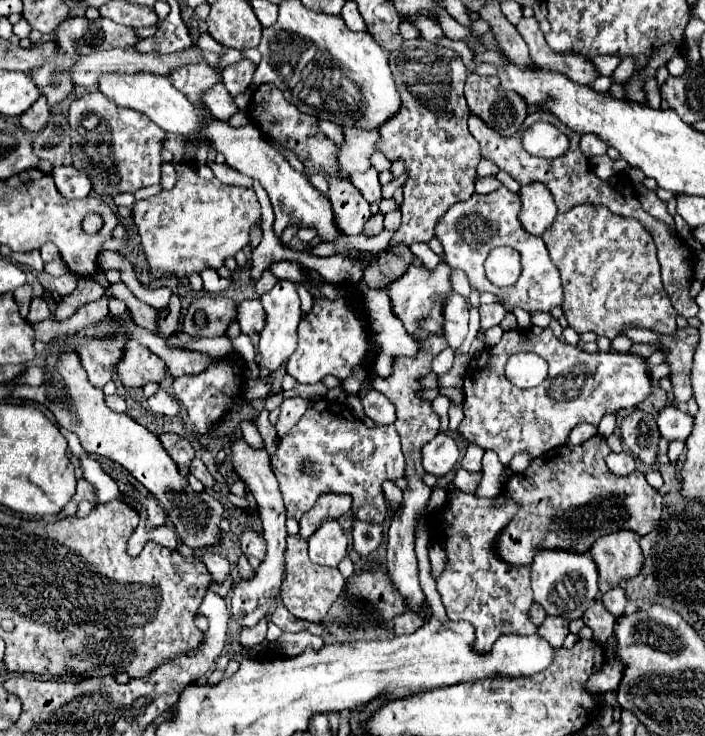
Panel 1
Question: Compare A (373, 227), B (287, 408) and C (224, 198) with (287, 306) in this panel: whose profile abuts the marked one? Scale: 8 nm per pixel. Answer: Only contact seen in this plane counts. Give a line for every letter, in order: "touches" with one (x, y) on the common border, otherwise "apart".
A: apart
B: apart
C: apart

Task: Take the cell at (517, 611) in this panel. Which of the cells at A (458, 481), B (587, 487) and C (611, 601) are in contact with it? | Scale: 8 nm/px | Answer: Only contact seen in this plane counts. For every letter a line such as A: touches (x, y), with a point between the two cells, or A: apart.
A: touches (461, 492)
B: touches (501, 530)
C: apart

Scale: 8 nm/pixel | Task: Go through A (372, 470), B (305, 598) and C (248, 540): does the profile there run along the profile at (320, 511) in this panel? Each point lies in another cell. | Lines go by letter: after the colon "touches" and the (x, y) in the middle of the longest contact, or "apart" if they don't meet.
A: touches (330, 493)
B: touches (302, 537)
C: apart

